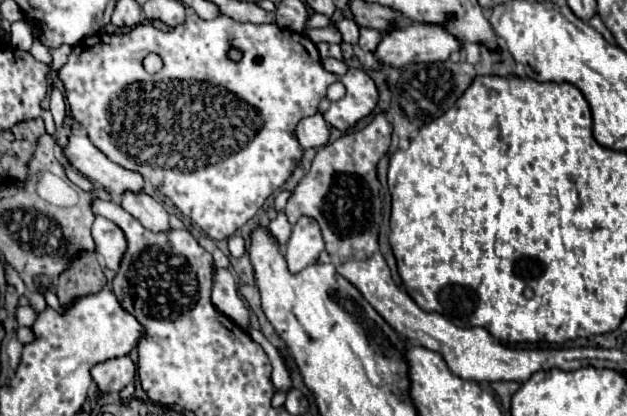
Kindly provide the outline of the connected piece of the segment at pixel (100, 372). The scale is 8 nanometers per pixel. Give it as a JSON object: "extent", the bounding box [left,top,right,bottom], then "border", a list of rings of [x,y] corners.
{"extent":[91,357,135,393],"border":[[[115,357],[95,365],[91,375],[101,393],[119,393],[135,379],[135,363],[129,357]]]}

